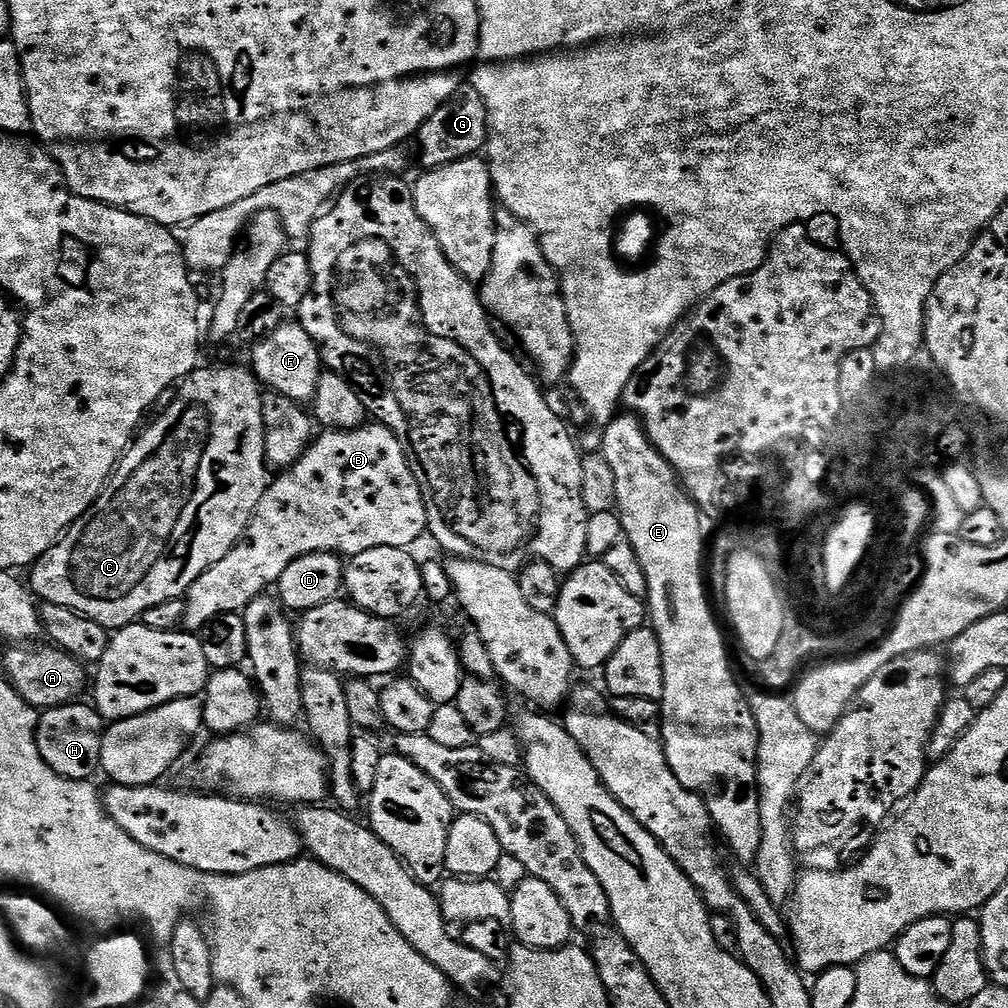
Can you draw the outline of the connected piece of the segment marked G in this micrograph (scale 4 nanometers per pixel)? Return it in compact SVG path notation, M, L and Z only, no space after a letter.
M461 86L456 89L456 95L446 101L430 118L421 126L414 137L416 152L420 155L420 168L427 170L446 166L450 162L458 162L467 156L475 156L488 143L488 119L486 106L471 86Z

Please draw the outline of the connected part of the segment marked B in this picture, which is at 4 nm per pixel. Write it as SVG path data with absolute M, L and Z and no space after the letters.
M365 422L358 428L350 430L324 430L319 433L309 443L308 448L298 458L292 468L287 468L286 471L279 473L269 483L268 489L262 494L262 498L258 502L258 506L254 510L254 514L248 523L248 529L244 531L244 536L235 546L228 551L226 558L222 558L218 562L214 562L214 566L210 566L195 582L188 587L188 591L184 596L184 623L183 627L187 631L196 634L201 628L206 627L214 618L218 618L222 614L230 614L231 612L243 613L245 606L254 598L263 595L271 586L279 581L280 575L286 570L286 566L290 566L290 562L294 562L294 558L302 558L311 552L334 552L341 558L351 558L362 554L366 550L374 550L378 546L390 546L391 548L411 549L412 543L419 538L420 535L425 535L428 532L428 515L426 514L426 506L422 498L422 490L418 486L418 482L414 478L414 474L408 465L408 456L404 452L402 442L398 442L398 438L384 424L375 422Z

